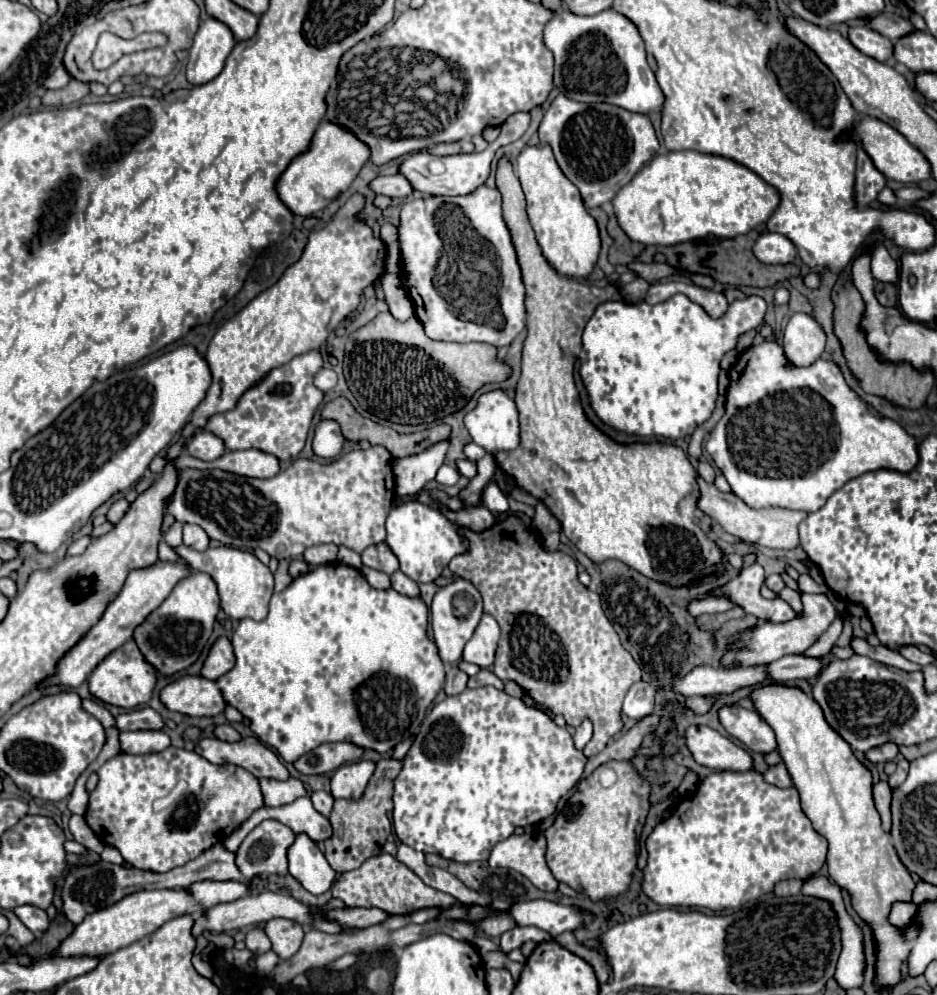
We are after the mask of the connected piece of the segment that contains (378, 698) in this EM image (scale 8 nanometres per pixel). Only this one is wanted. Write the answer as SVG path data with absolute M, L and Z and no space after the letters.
M340 563L320 565L320 567L310 569L304 575L296 577L290 583L290 587L286 587L284 591L274 593L270 599L268 617L264 621L258 621L258 623L254 619L240 621L240 625L232 637L236 663L234 663L232 671L224 673L216 681L216 685L220 687L224 701L228 705L236 707L246 719L250 719L252 733L264 745L274 749L286 763L294 763L296 759L300 759L300 755L312 751L320 743L334 743L334 741L350 741L364 749L374 749L378 753L386 753L386 751L392 751L400 741L418 733L418 727L420 727L428 707L432 705L434 697L438 695L438 691L444 685L444 663L436 651L436 645L430 641L426 629L428 629L428 607L420 597L412 599L408 595L400 595L394 589L384 589L384 591L372 589L358 569L352 569L352 567L346 567Z

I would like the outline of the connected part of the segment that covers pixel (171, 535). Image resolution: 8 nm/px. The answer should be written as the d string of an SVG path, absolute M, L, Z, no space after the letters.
M176 521L176 523L170 527L170 531L164 535L164 541L166 541L170 547L182 545L182 523L180 523L180 521Z

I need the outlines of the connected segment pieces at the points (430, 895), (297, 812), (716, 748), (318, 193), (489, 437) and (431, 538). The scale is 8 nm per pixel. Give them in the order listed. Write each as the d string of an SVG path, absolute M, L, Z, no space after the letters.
M382 853L364 861L358 869L342 873L338 881L332 885L332 897L344 901L348 907L378 907L388 911L390 915L410 915L412 911L426 909L426 907L448 907L456 903L454 897L428 887L416 873L412 873L404 863L396 857Z
M300 797L294 803L276 807L276 809L258 809L252 813L252 817L248 821L244 821L240 825L240 829L236 829L226 841L224 847L228 851L236 851L240 847L240 843L246 839L246 835L258 827L264 819L278 819L284 825L288 825L296 835L308 835L314 843L326 841L332 837L332 825L326 817L322 817L312 801L308 797Z
M688 727L686 745L692 751L696 763L704 767L734 773L746 773L754 769L754 761L746 749L742 749L728 737L722 737L710 727Z
M322 119L312 137L310 149L298 155L282 173L276 185L278 197L294 215L308 217L318 209L324 209L332 199L346 191L368 159L370 151L366 143L360 143L360 139L352 135L352 131L344 131L344 127L336 127L336 123L328 123L328 119Z
M504 391L482 393L476 407L464 417L464 425L472 441L490 455L496 451L512 451L520 443L518 409Z
M406 501L390 509L386 519L386 543L398 557L402 573L406 573L412 581L432 583L454 555L466 551L468 543L456 533L456 529L458 525L450 523L440 511L430 509L420 501Z

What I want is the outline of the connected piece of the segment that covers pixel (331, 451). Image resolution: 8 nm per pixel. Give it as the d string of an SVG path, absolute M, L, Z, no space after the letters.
M322 419L322 421L316 423L312 449L314 449L314 453L318 457L324 457L324 459L336 457L340 453L340 449L342 449L342 443L344 443L344 437L342 437L340 425L336 421Z

